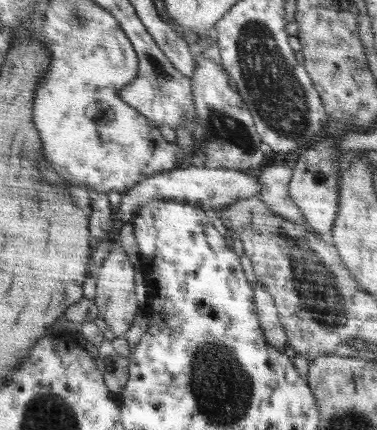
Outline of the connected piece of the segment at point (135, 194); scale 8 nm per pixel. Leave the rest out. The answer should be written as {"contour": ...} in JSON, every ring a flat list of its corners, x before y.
{"contour":[[193,165,188,168,174,168,167,172,150,176,124,193,120,206,118,206,118,212,112,216,112,226,114,224,122,224,122,222,129,222,140,211,140,206,150,200,172,199,176,202,192,204,206,214,212,213,216,215,218,211,224,209,224,206,230,206,239,200,256,196,262,188,264,187,258,181,258,173,256,171,196,167]]}

